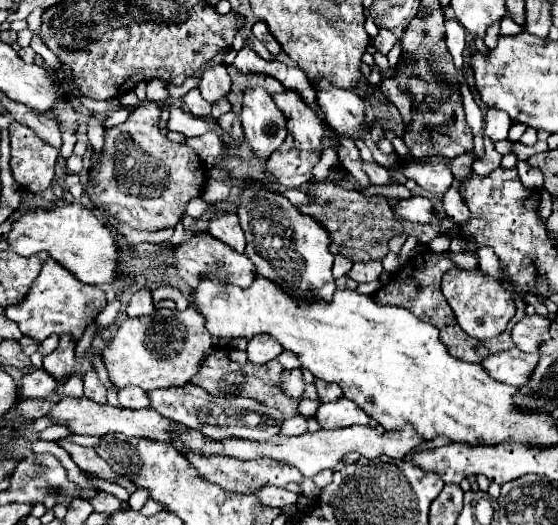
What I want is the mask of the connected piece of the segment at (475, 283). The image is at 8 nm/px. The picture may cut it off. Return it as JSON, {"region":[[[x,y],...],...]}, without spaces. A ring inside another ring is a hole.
{"region":[[[461,269],[447,271],[447,275],[443,275],[441,291],[443,291],[447,303],[451,305],[463,331],[477,339],[491,339],[491,337],[503,333],[507,323],[515,315],[513,297],[503,289],[501,281],[485,277],[479,269],[477,271],[461,271]]]}

